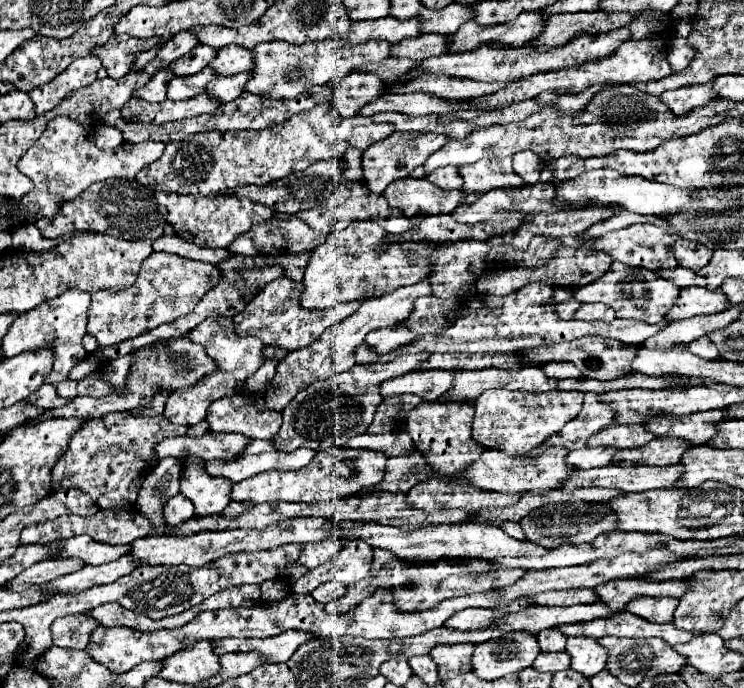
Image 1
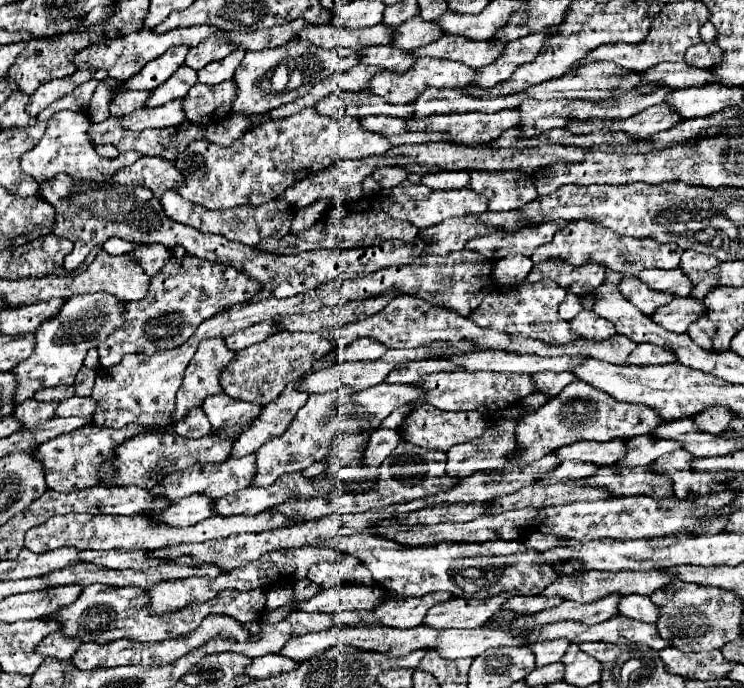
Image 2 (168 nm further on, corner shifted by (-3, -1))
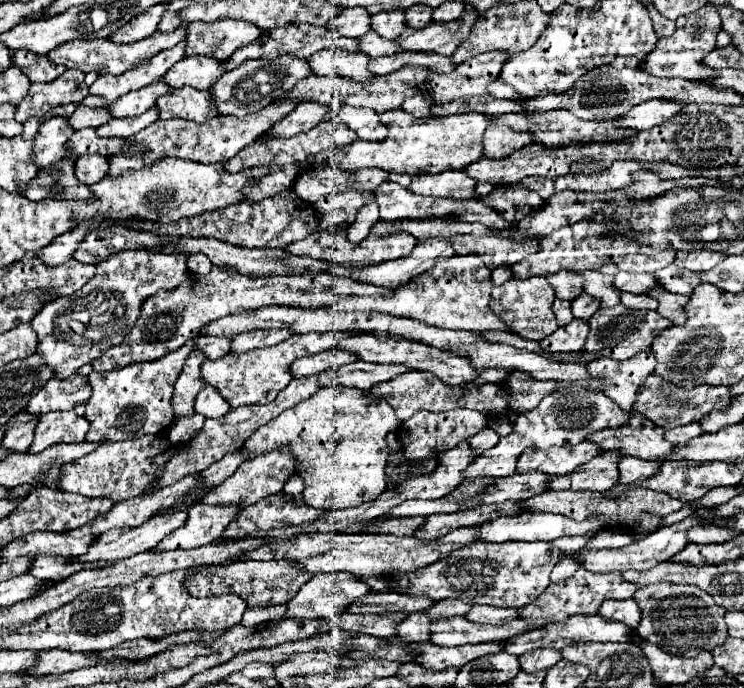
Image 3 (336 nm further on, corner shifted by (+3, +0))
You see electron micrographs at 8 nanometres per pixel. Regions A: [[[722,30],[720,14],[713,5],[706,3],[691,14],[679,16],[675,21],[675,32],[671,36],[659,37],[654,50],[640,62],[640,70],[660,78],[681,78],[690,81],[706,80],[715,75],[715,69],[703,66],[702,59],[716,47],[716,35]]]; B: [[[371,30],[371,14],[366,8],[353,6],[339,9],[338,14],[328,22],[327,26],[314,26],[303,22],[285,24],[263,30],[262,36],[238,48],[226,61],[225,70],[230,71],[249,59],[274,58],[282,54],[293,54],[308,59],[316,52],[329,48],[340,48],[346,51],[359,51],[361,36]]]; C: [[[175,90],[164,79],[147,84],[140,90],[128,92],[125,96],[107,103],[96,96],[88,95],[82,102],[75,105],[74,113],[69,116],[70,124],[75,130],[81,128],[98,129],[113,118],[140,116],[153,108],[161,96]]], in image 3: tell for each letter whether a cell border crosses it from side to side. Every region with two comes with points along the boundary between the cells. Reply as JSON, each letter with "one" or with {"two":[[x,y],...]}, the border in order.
{"A":"one","B":{"two":[[326,28],[340,36],[360,38]]},"C":{"two":[[81,102],[92,107],[106,107],[112,116]]}}

